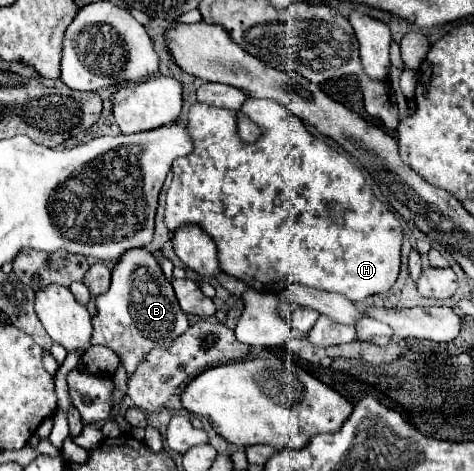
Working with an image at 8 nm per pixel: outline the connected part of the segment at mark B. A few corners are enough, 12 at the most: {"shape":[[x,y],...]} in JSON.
{"shape":[[132,249],[96,297],[92,344],[128,375],[188,329],[154,255]]}

